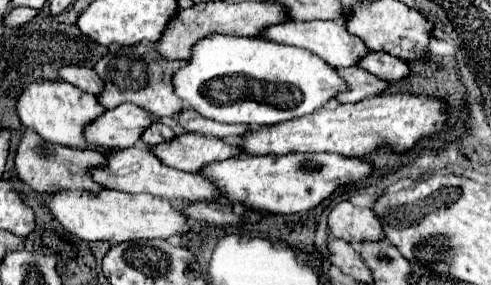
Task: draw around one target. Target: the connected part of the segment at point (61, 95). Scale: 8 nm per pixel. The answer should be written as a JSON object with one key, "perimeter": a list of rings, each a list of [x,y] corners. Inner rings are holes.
{"perimeter":[[[64,80],[32,82],[22,90],[22,94],[16,100],[16,114],[18,114],[20,122],[26,128],[32,128],[34,132],[38,132],[46,142],[74,146],[74,148],[94,148],[104,154],[104,152],[108,152],[108,148],[90,146],[82,134],[84,126],[90,124],[102,112],[104,112],[104,108],[98,104],[96,96],[92,96],[88,92],[84,94],[84,92],[80,92],[80,88],[76,88],[74,84],[68,84]]]}

